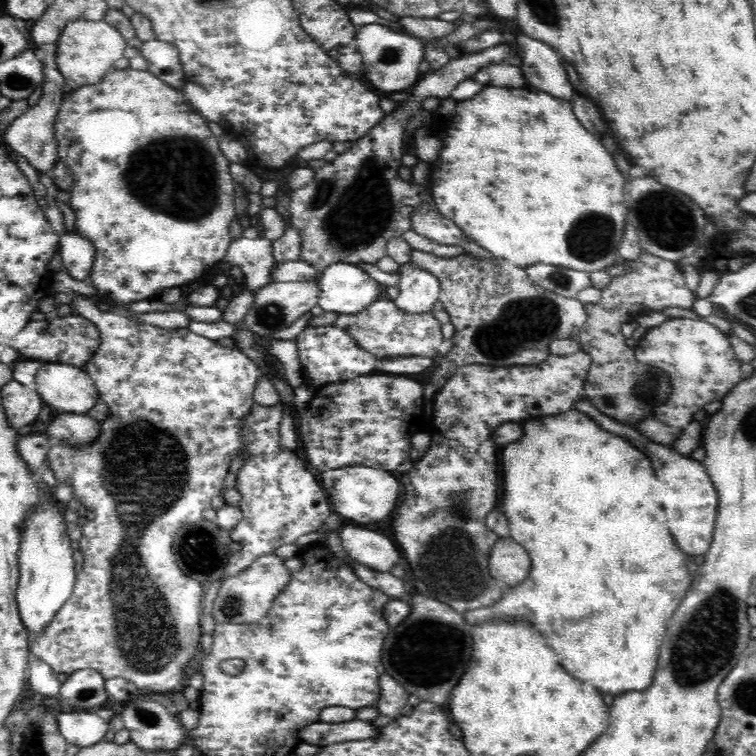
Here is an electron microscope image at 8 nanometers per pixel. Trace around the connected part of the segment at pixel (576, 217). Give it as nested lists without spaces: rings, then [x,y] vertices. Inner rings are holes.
[[[485,86],[476,96],[464,101],[456,101],[455,114],[452,116],[452,124],[446,132],[446,142],[440,154],[440,160],[434,164],[434,172],[430,178],[428,188],[432,191],[433,203],[437,211],[446,218],[452,216],[454,224],[461,228],[466,239],[473,240],[483,249],[492,252],[492,256],[506,259],[516,266],[532,266],[532,264],[542,263],[554,266],[566,266],[574,270],[581,270],[587,273],[595,270],[605,270],[613,265],[617,265],[620,260],[618,250],[622,244],[626,227],[626,212],[624,206],[626,196],[624,196],[624,176],[614,164],[612,154],[602,146],[600,138],[588,130],[576,120],[572,114],[572,106],[564,100],[552,98],[546,92],[526,92],[520,88],[506,90],[506,88],[496,88],[496,86]]]

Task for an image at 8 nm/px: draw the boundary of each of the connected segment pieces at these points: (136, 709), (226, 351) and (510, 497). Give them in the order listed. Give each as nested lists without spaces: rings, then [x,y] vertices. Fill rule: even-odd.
[[[134,698],[125,703],[122,719],[130,741],[136,743],[140,750],[154,754],[165,750],[170,754],[185,743],[188,736],[178,716],[172,716],[162,704],[154,700]]]
[[[73,296],[72,308],[78,315],[91,320],[100,331],[100,346],[96,354],[85,365],[84,370],[95,381],[99,397],[102,402],[108,405],[108,418],[101,422],[100,434],[92,444],[86,448],[77,448],[77,446],[68,446],[67,444],[53,444],[48,451],[46,463],[54,470],[57,481],[72,481],[74,497],[80,500],[80,503],[87,509],[92,509],[95,513],[93,520],[87,521],[81,527],[83,535],[79,539],[79,550],[83,554],[84,562],[82,572],[75,578],[75,585],[71,598],[65,602],[65,605],[54,615],[50,624],[43,628],[41,633],[34,635],[31,639],[31,657],[38,658],[49,664],[57,674],[72,674],[72,672],[84,669],[97,670],[106,678],[122,677],[133,682],[141,691],[166,692],[178,688],[182,685],[182,680],[186,673],[186,664],[192,660],[202,636],[200,628],[200,615],[202,612],[202,598],[204,590],[201,583],[191,579],[179,568],[173,555],[173,538],[183,528],[203,519],[204,510],[213,508],[213,498],[222,495],[224,488],[224,478],[230,470],[230,462],[240,454],[244,448],[242,441],[242,420],[248,416],[252,410],[255,400],[253,399],[256,382],[265,376],[261,368],[257,366],[246,354],[238,349],[232,349],[222,346],[215,340],[200,336],[188,327],[167,329],[160,326],[154,326],[150,323],[144,323],[132,320],[120,310],[102,311],[96,307],[97,301],[85,298],[84,296]]]
[[[570,410],[564,416],[564,424],[554,420],[532,419],[521,421],[524,426],[524,436],[518,442],[512,442],[508,446],[504,446],[502,452],[502,462],[504,462],[504,494],[502,494],[502,512],[508,516],[510,520],[510,539],[521,544],[526,552],[530,555],[531,567],[527,578],[517,585],[504,587],[502,598],[495,602],[492,606],[483,609],[468,610],[463,613],[468,624],[480,624],[480,622],[490,621],[507,621],[524,622],[529,624],[530,628],[534,628],[546,638],[546,644],[560,656],[560,658],[570,658],[570,660],[560,660],[562,668],[570,674],[570,678],[590,684],[596,690],[602,690],[602,694],[612,694],[612,696],[620,696],[626,694],[628,690],[646,690],[653,680],[656,670],[656,656],[658,656],[658,646],[662,644],[668,620],[672,616],[672,612],[680,606],[682,598],[684,598],[687,590],[691,586],[692,576],[688,573],[688,558],[682,550],[678,550],[678,546],[672,542],[668,532],[658,532],[656,530],[656,520],[658,516],[662,516],[662,508],[660,504],[656,504],[656,478],[654,478],[654,470],[652,464],[648,460],[646,453],[642,454],[642,450],[629,440],[624,440],[620,436],[614,436],[606,430],[602,430],[598,424],[590,424],[588,420],[582,420],[584,424],[576,424],[578,412]]]

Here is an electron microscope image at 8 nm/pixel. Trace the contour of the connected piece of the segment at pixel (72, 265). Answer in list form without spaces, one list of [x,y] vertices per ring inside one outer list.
[[[66,231],[59,238],[59,250],[62,257],[62,263],[66,272],[74,280],[88,281],[90,271],[94,267],[94,258],[96,258],[96,249],[88,239],[80,236],[80,233]]]

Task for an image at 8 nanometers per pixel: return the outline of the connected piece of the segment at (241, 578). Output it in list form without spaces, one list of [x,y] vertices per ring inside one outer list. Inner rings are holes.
[[[273,552],[262,554],[242,572],[222,580],[211,612],[216,624],[252,624],[262,620],[270,612],[274,598],[285,589],[290,580],[291,572],[283,561]]]

